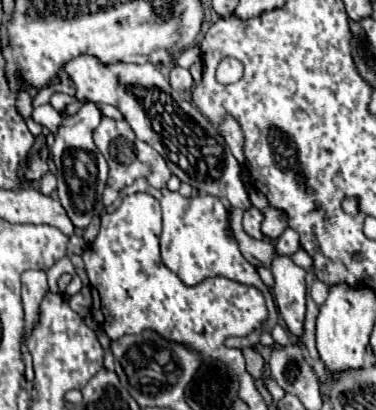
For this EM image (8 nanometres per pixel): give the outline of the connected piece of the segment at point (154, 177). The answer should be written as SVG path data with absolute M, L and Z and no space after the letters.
M103 118L103 122L93 132L93 140L109 162L109 180L107 180L109 186L121 190L121 188L133 184L137 178L145 178L153 188L167 186L167 180L171 178L171 170L167 168L163 156L159 152L155 152L149 144L137 140L133 130L129 128L129 124L125 124L125 120L119 120L119 124L117 124L111 118Z

